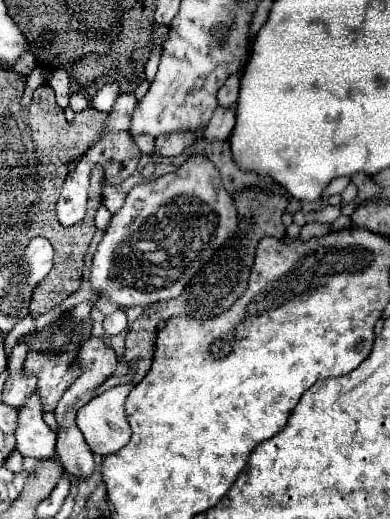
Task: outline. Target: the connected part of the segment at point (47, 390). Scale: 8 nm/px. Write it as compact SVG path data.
M70 343L66 345L66 351L60 355L54 355L50 351L46 353L30 351L28 353L24 361L24 369L26 373L38 379L38 391L40 391L46 411L54 411L62 393L72 385L72 381L76 381L80 371L70 365L76 351L78 347Z

